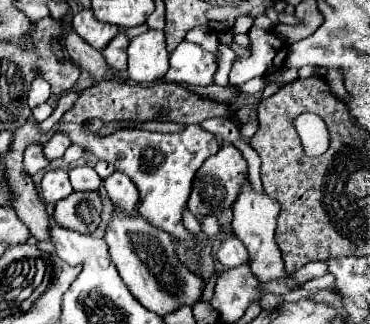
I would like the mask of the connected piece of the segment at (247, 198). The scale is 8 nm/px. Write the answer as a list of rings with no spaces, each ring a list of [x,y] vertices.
[[[249,178],[245,180],[237,200],[233,202],[233,232],[235,236],[247,246],[247,250],[251,250],[251,270],[253,274],[259,278],[259,282],[271,282],[275,278],[283,278],[289,276],[283,270],[283,262],[281,262],[281,254],[279,248],[275,244],[275,226],[277,226],[277,216],[279,216],[279,202],[269,198],[265,192],[255,192],[251,188]]]

